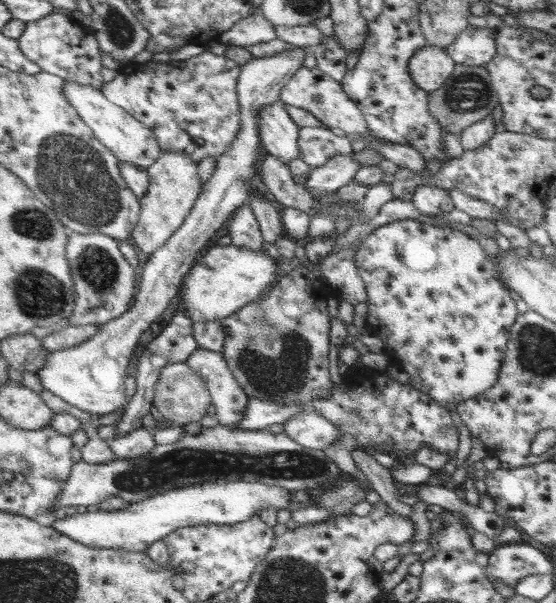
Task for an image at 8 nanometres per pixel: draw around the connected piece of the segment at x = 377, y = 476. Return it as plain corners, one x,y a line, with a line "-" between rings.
352,447
350,449
350,457
354,461
354,465
362,471
362,475
366,477
368,485
372,487
372,491
378,493
380,501
386,503
388,507
392,507
392,511
410,517
410,505
402,505
398,503
398,493
392,487
392,477
390,477
390,469
384,469
372,455
368,455
364,451
364,447

